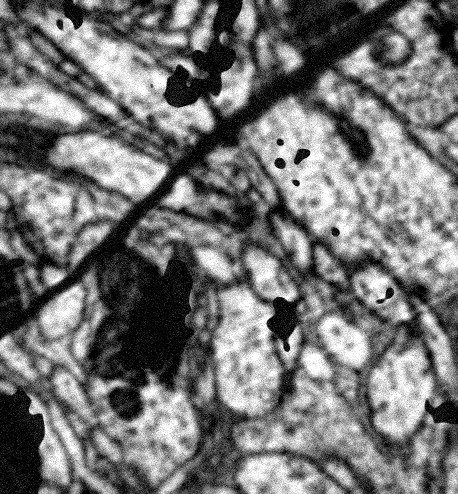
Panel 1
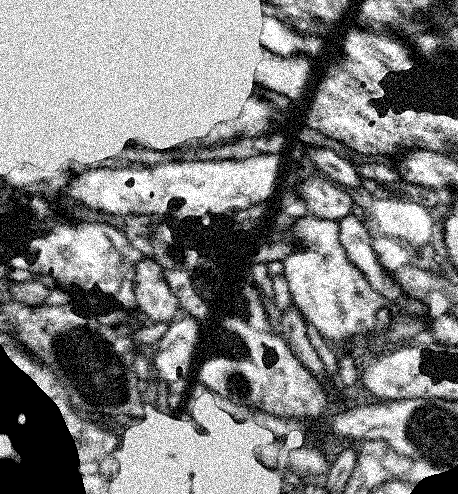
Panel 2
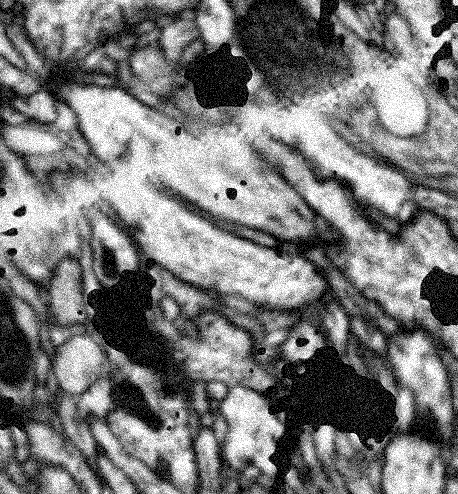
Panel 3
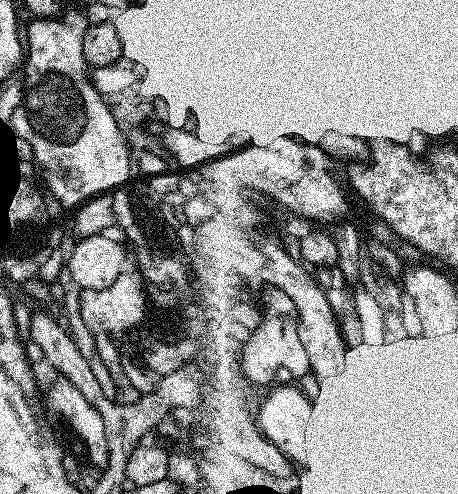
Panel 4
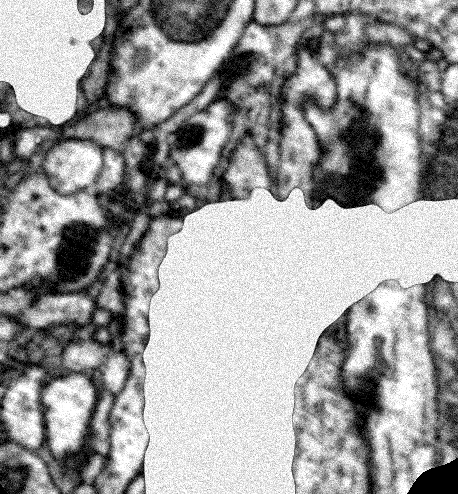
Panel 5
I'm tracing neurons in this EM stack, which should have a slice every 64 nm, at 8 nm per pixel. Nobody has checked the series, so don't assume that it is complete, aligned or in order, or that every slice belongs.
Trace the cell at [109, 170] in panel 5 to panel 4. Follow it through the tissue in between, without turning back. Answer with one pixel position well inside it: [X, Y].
[114, 233]

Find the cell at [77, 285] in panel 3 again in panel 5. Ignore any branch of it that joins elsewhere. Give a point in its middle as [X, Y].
[113, 127]

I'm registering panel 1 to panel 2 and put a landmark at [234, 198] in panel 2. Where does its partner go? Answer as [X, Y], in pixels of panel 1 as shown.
[179, 204]

